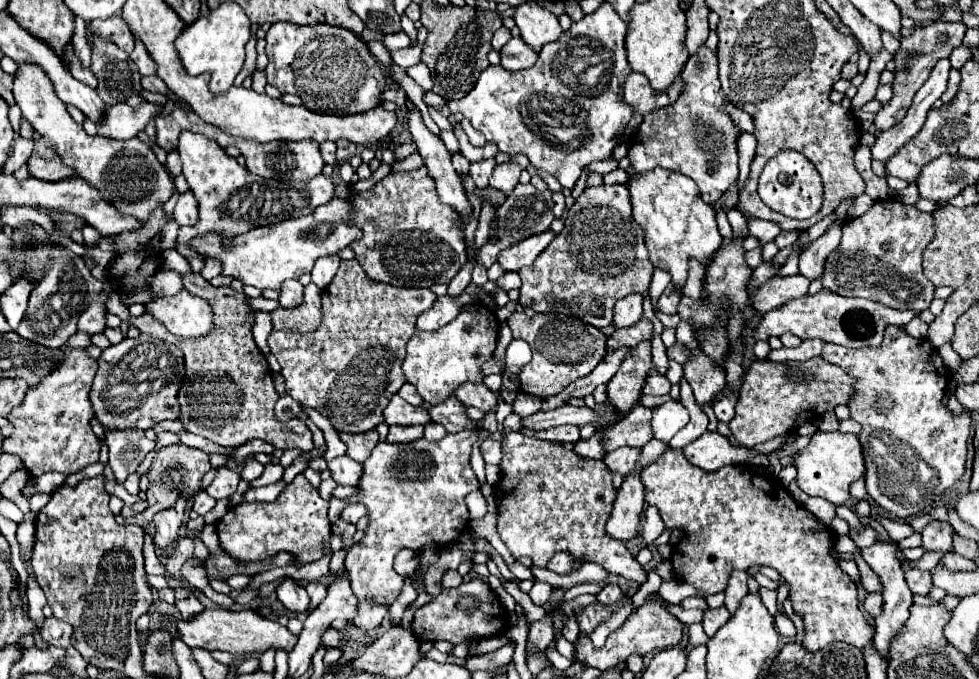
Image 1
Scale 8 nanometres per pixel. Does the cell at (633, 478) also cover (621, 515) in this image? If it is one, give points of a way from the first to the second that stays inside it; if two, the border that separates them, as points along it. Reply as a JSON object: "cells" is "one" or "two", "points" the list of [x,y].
{"cells":"one","points":[[622,497]]}

